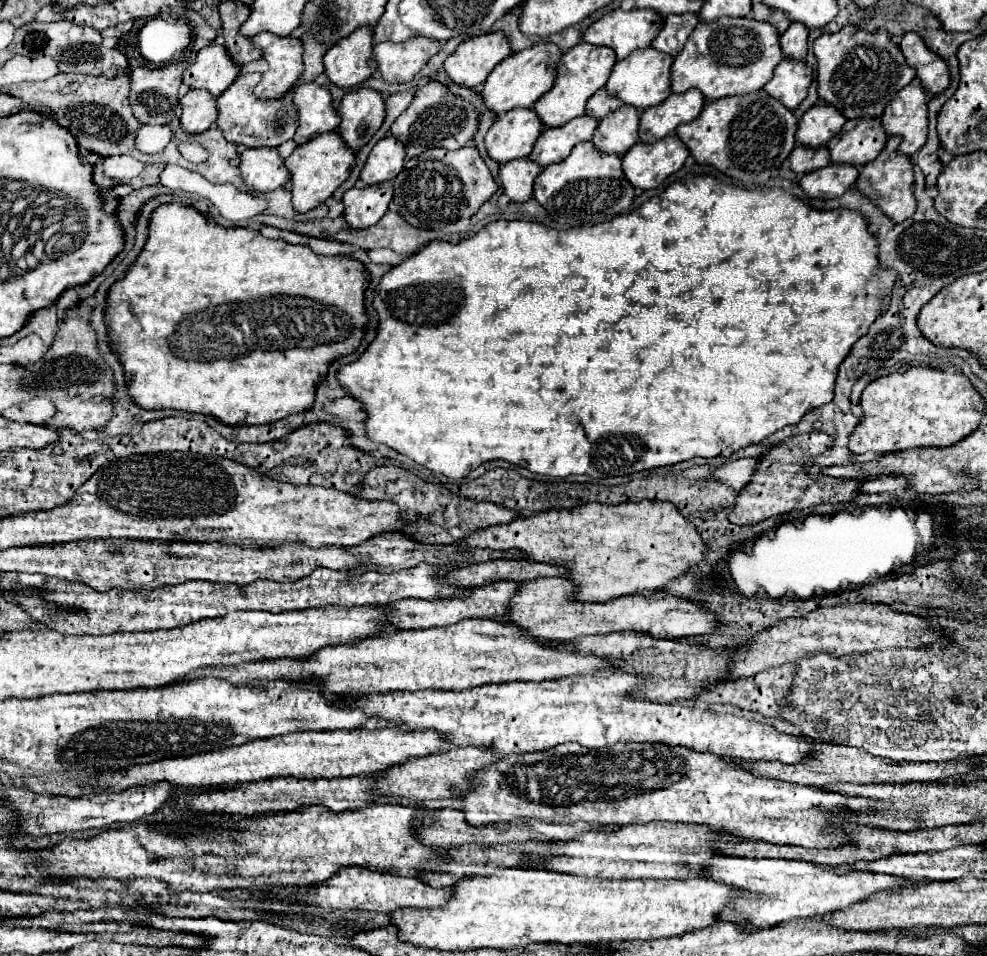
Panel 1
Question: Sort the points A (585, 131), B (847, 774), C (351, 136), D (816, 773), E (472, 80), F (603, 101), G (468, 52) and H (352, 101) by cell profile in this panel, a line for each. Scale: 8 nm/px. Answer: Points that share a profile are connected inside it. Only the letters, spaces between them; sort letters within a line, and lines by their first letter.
A
B D
C H
E G
F

